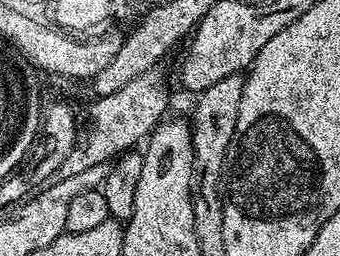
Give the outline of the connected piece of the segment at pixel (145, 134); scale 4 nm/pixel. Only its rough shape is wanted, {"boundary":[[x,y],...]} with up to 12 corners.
{"boundary":[[147,75],[94,100],[94,127],[64,158],[58,180],[109,163],[165,117]]}

